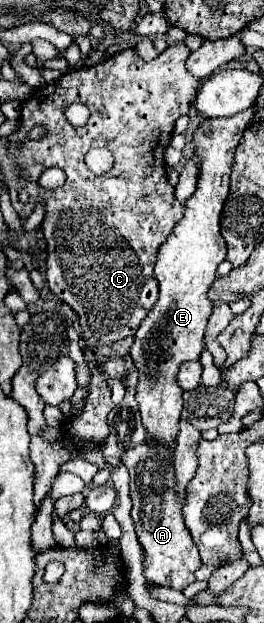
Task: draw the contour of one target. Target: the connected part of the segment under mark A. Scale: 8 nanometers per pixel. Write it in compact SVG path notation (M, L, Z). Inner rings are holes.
M142 442L136 448L132 448L130 452L122 454L122 464L128 468L128 474L130 474L130 498L134 502L132 520L136 526L138 542L142 544L142 550L144 550L146 584L170 586L174 590L184 590L188 584L194 582L194 572L202 566L202 562L198 556L198 548L196 548L192 536L188 534L188 528L184 526L182 502L180 502L180 498L176 498L176 492L172 490L172 482L174 482L172 458L174 458L174 450L168 450L166 446L150 446L150 444Z

